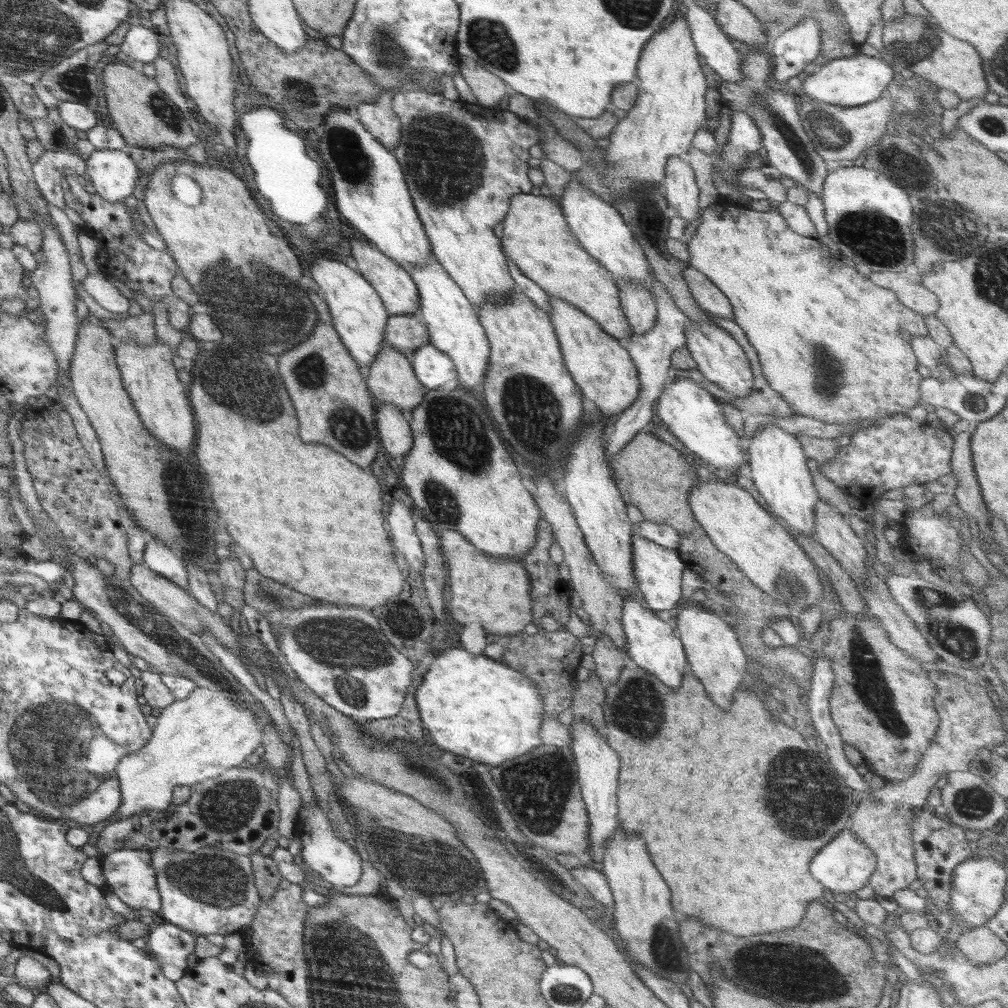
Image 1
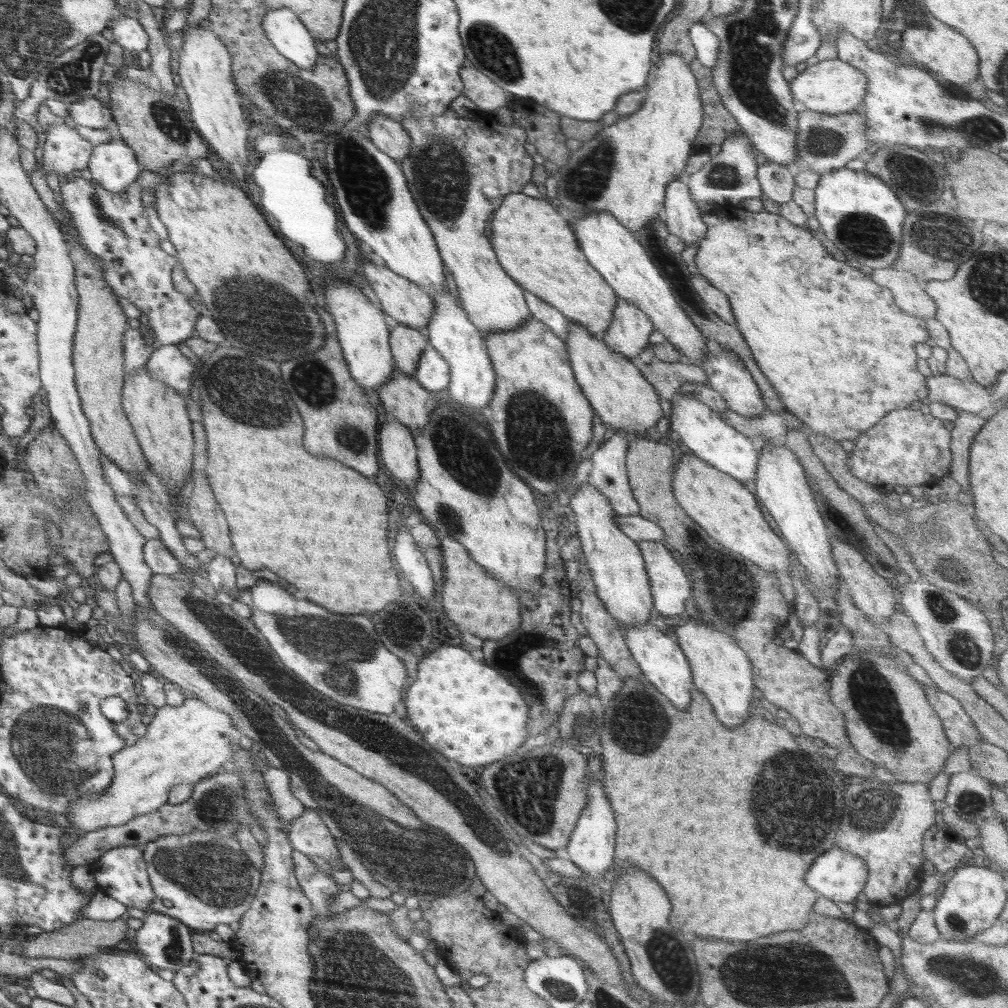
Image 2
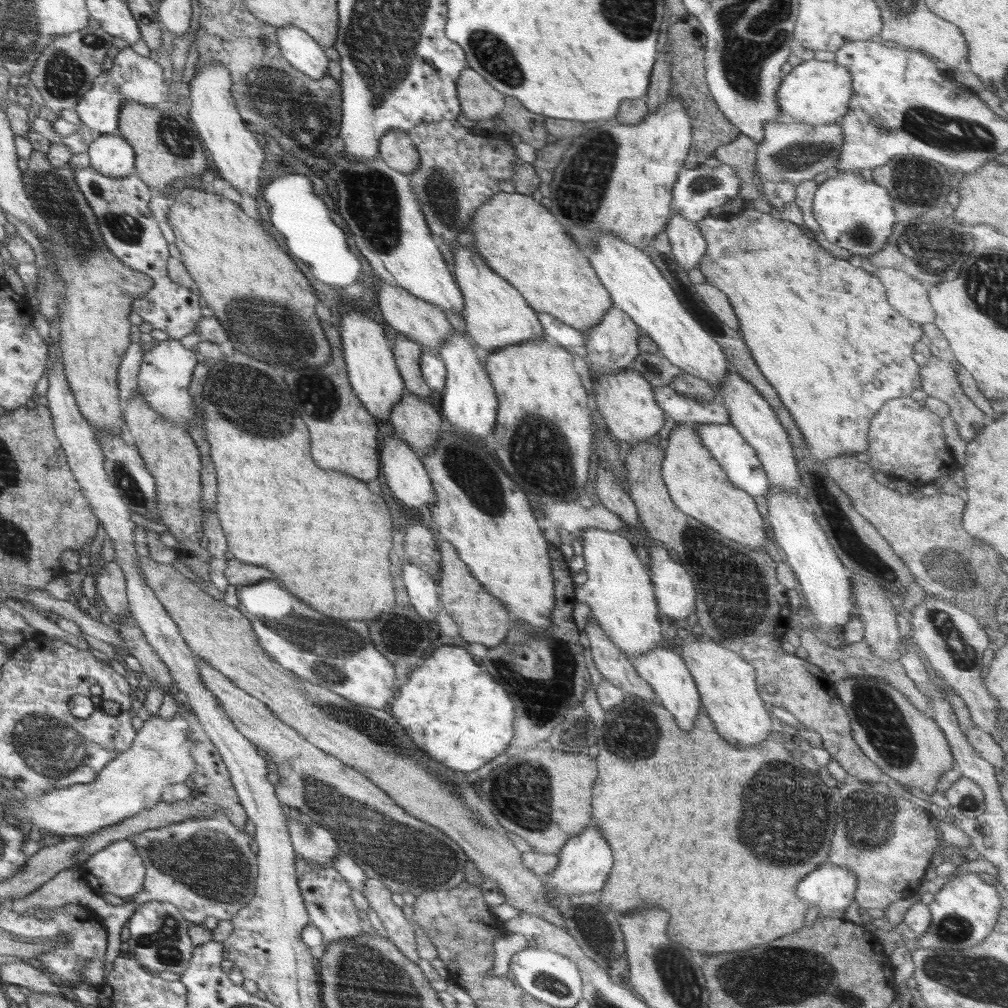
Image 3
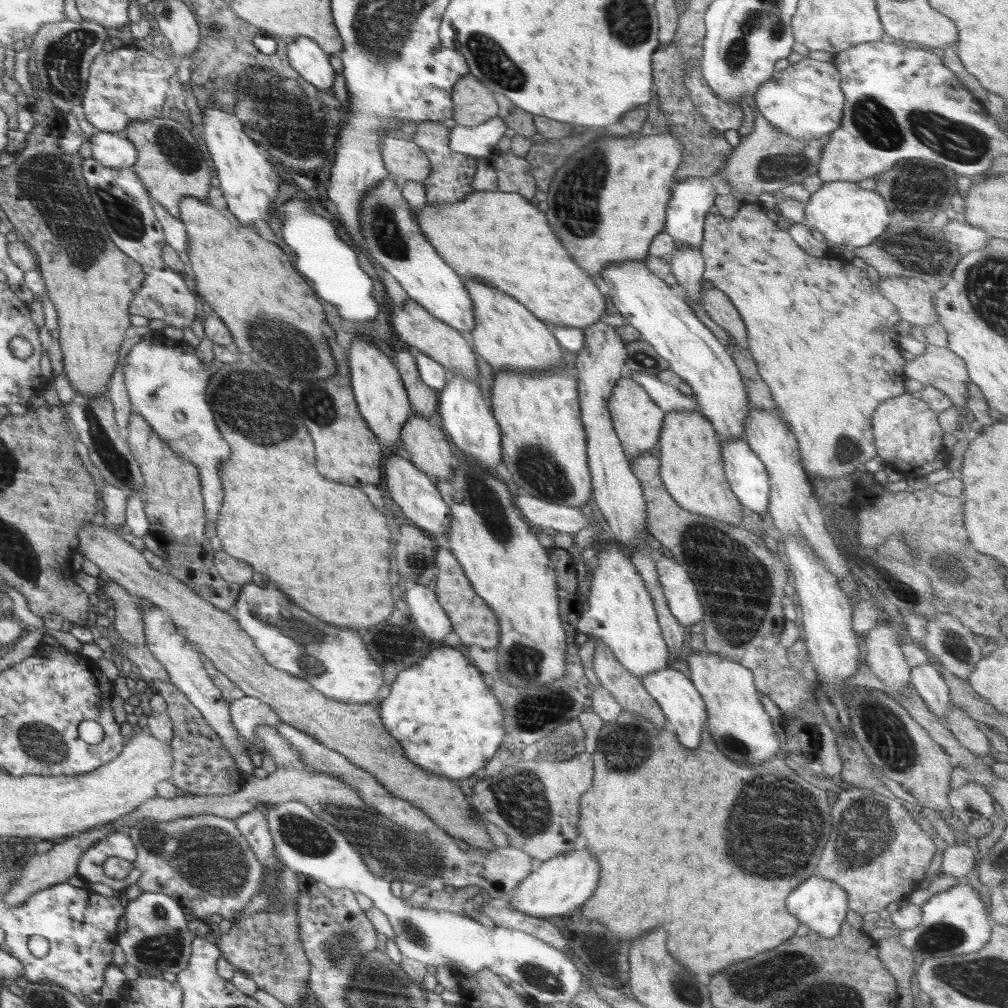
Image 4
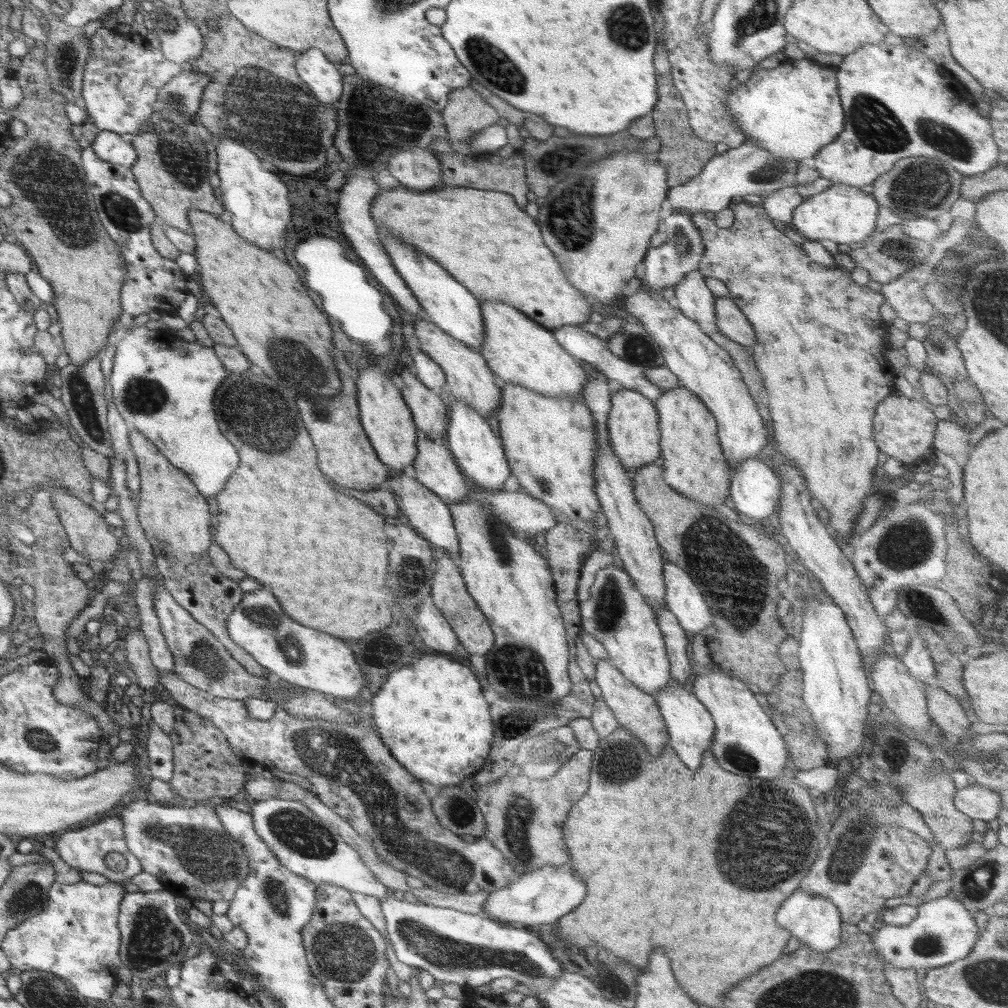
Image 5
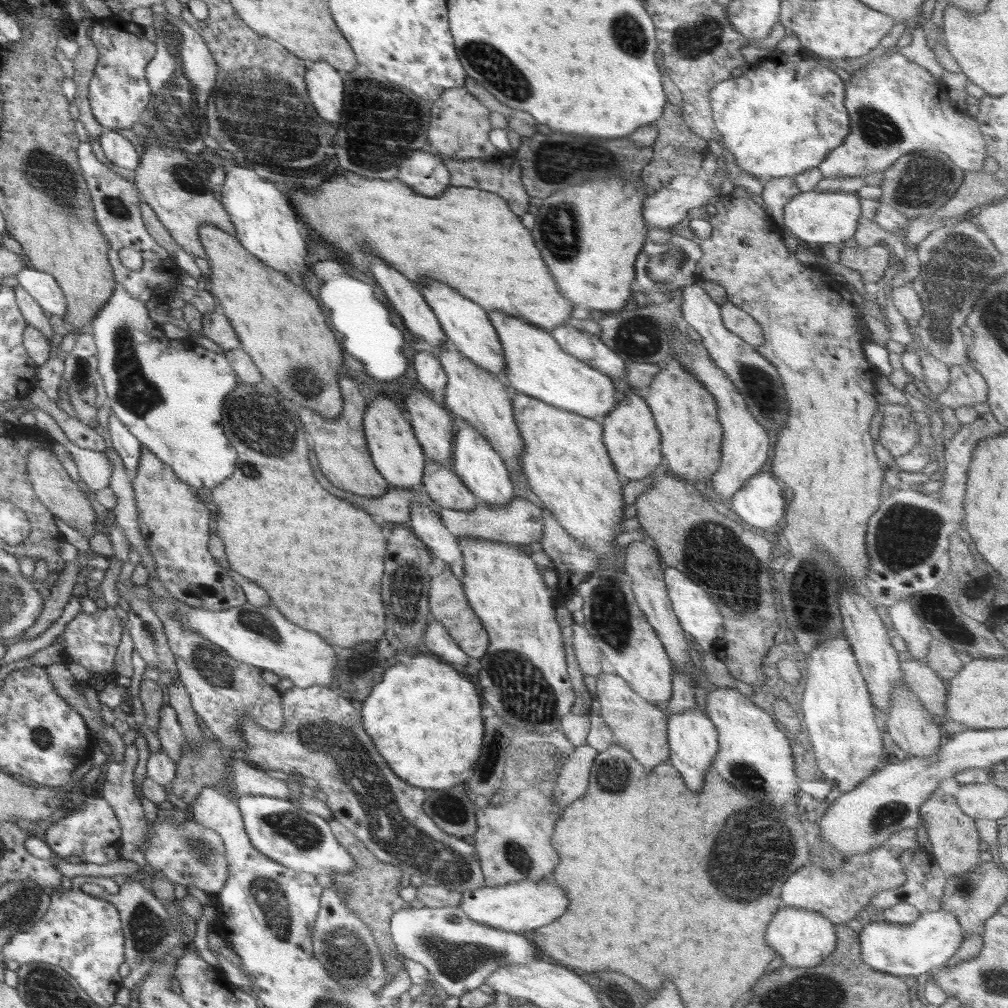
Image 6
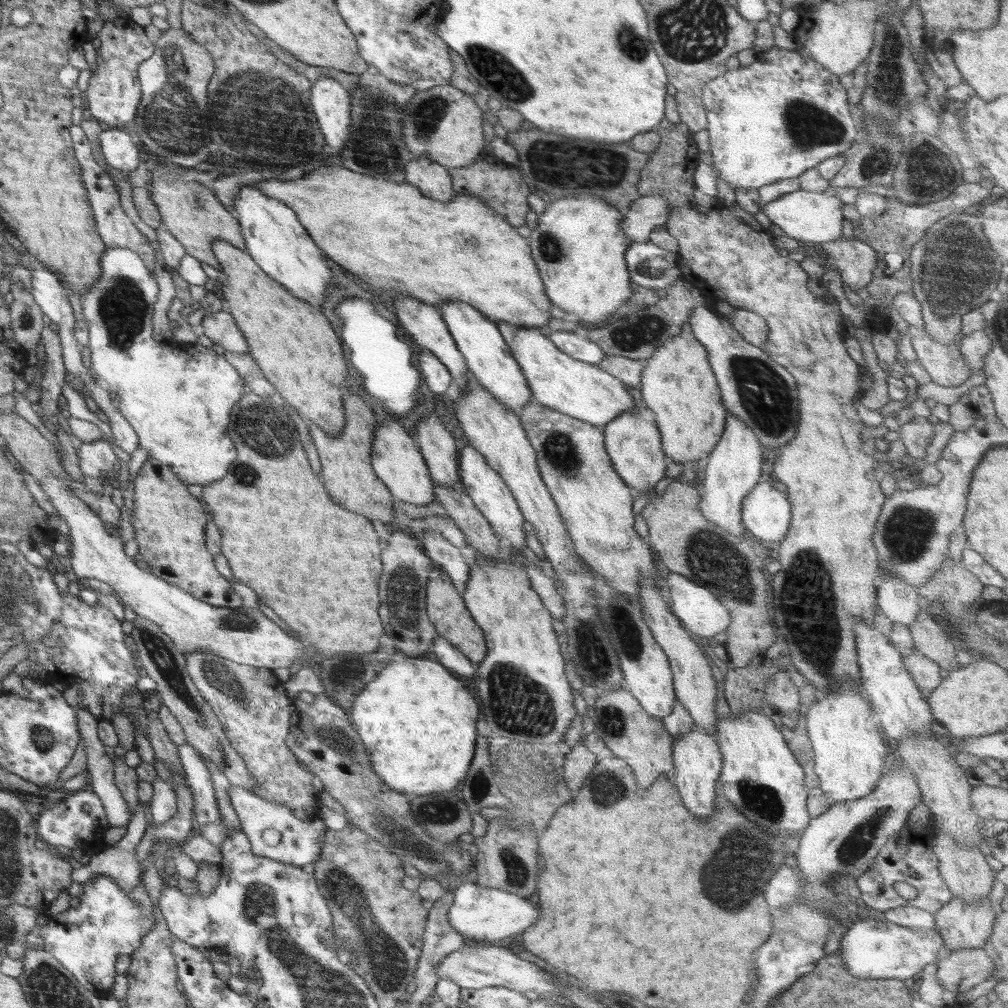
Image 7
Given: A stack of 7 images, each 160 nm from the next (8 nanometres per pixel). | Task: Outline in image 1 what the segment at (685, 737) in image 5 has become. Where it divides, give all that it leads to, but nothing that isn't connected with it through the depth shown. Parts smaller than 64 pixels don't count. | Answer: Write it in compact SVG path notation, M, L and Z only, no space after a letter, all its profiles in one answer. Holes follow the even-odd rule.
M625 599L623 602L622 628L626 636L626 652L628 657L638 665L639 668L652 674L657 680L662 680L670 688L678 688L684 675L688 674L687 656L684 652L680 638L676 635L668 623L662 621L656 612L648 609L646 605L634 600Z

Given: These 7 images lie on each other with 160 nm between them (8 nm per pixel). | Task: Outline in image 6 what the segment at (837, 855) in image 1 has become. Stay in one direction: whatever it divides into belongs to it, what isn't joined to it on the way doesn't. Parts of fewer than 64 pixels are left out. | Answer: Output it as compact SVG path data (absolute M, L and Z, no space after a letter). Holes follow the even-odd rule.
M780 907L772 922L768 924L765 932L765 941L775 952L775 956L781 956L782 965L791 967L815 967L824 958L833 954L836 948L836 936L840 932L828 918L820 916L818 912L796 907Z

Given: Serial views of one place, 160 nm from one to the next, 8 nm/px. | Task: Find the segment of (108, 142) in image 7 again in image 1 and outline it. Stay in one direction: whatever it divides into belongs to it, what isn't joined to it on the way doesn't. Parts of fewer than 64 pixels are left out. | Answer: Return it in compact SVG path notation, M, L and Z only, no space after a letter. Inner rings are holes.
M95 149L95 152L89 155L86 165L87 179L92 182L96 193L104 200L108 202L124 201L133 194L135 185L139 180L139 169L131 158L128 149L123 151Z

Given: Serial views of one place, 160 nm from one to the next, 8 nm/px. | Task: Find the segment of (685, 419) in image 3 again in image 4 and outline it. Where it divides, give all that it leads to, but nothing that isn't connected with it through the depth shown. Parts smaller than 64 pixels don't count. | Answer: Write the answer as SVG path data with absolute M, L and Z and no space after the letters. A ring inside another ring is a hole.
M631 372L629 376L635 380L650 395L650 398L664 412L685 412L685 410L700 411L699 404L696 399L680 392L675 386L658 380L658 377L646 374L644 372Z

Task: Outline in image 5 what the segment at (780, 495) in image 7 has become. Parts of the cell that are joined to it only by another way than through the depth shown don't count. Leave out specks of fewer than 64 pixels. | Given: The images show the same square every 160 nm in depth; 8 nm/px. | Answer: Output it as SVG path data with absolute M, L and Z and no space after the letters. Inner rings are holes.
M744 459L732 470L729 495L738 512L756 520L775 518L781 484L763 459Z

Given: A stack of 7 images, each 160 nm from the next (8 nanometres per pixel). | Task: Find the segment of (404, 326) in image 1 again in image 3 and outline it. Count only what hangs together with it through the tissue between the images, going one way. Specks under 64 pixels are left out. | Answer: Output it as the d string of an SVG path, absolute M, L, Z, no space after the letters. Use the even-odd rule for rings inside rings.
M398 336L393 346L393 355L408 392L427 399L432 389L421 375L421 347L420 343L407 336Z

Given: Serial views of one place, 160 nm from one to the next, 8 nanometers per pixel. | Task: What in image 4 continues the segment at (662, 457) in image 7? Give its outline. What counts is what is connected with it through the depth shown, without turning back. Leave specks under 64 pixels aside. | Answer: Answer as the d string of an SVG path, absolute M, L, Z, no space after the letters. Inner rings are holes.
M622 377L613 388L608 401L608 410L612 417L615 434L628 458L635 459L642 453L654 448L659 443L663 422L667 412L664 412L650 395L635 380Z

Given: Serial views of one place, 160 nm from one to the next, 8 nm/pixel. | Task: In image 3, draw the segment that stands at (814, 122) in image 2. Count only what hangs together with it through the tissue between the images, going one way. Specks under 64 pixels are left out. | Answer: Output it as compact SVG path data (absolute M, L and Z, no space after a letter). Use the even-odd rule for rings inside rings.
M794 120L765 122L764 140L757 143L754 172L757 172L761 183L789 181L798 185L800 181L812 180L816 175L832 169L838 163L842 142L843 132L839 122L825 125L813 125Z

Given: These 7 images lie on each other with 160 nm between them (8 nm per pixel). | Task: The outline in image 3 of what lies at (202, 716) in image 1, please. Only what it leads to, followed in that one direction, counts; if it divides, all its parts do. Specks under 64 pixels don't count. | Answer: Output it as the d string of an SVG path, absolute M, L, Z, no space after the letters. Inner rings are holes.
M180 714L174 716L172 720L162 720L154 715L150 720L146 720L136 735L136 740L131 747L122 754L116 756L114 760L100 772L94 783L76 784L66 790L56 790L39 794L39 796L28 795L26 801L12 801L12 814L18 817L18 822L36 824L39 834L45 836L62 837L64 835L83 835L98 831L103 827L118 824L130 816L134 816L156 806L161 802L162 793L166 786L177 783L188 783L192 773L196 771L197 764L191 755L191 740L189 739L189 723Z

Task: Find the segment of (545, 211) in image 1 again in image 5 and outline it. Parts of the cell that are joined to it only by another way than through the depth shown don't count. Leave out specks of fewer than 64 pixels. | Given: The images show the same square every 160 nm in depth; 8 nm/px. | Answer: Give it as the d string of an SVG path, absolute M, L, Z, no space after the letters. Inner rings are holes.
M404 186L380 190L371 206L371 215L378 232L395 236L408 246L418 248L426 256L444 266L460 284L464 284L476 298L498 300L522 310L532 320L547 329L564 325L584 326L593 312L593 301L572 288L562 274L556 258L546 248L540 228L532 216L522 212L510 194L474 188L440 188L428 192L408 190Z

